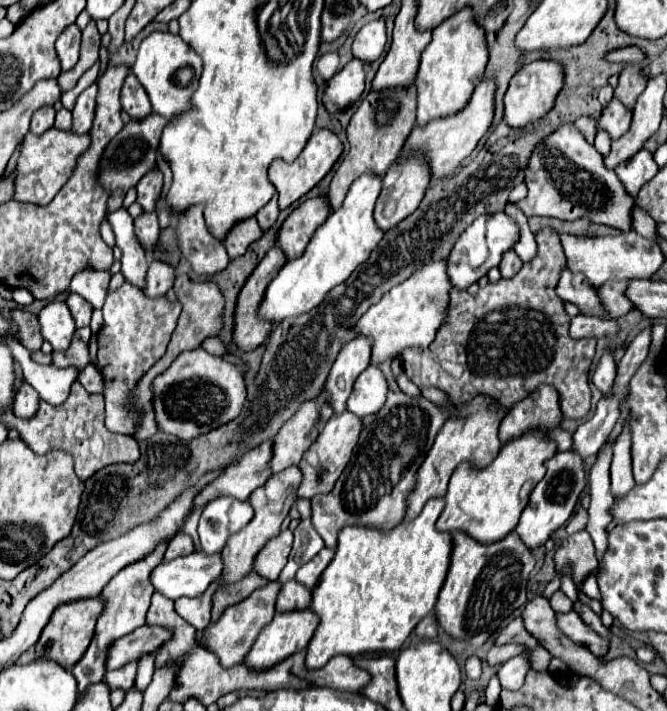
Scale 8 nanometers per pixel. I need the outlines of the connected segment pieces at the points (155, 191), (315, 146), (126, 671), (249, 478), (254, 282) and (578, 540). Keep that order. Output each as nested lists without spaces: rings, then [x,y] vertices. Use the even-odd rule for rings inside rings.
[[[152,170],[148,172],[136,186],[138,190],[138,198],[136,202],[142,206],[144,212],[152,212],[156,206],[156,200],[160,198],[162,192],[162,172],[160,170]]]
[[[322,128],[322,130],[316,130],[310,136],[306,148],[302,150],[302,154],[294,162],[290,162],[290,164],[288,162],[282,162],[282,160],[272,162],[272,166],[268,170],[268,178],[274,184],[276,192],[278,192],[278,208],[284,210],[292,202],[300,200],[306,192],[310,192],[330,172],[330,168],[340,158],[340,154],[342,154],[342,142],[338,140],[338,136],[334,132]]]
[[[130,662],[126,666],[122,666],[120,670],[112,670],[106,672],[106,686],[110,686],[110,692],[120,688],[120,690],[130,690],[134,686],[134,678],[136,678],[136,662]]]
[[[266,440],[260,446],[252,448],[248,454],[242,456],[242,460],[236,466],[230,466],[226,474],[222,474],[210,486],[206,486],[194,500],[194,506],[204,506],[210,498],[222,494],[234,496],[236,500],[248,500],[248,496],[256,488],[260,488],[272,474],[270,454],[272,454],[272,440]]]
[[[272,248],[262,258],[258,268],[252,272],[244,288],[240,290],[238,304],[236,304],[236,316],[234,316],[236,320],[234,342],[244,352],[256,350],[260,344],[264,344],[264,340],[270,336],[270,330],[274,328],[272,322],[262,322],[262,318],[258,318],[258,306],[264,298],[266,286],[286,262],[288,260],[284,252],[280,248]]]
[[[585,530],[583,532],[584,535],[577,535],[576,538],[574,536],[566,538],[554,554],[556,572],[564,576],[564,568],[570,566],[572,580],[574,580],[578,590],[582,588],[584,578],[594,574],[598,568],[593,541],[590,542],[589,535]]]

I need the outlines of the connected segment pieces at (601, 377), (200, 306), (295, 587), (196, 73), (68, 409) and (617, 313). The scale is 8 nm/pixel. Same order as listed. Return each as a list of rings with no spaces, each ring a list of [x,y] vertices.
[[[604,354],[598,362],[596,372],[592,374],[592,384],[602,392],[602,396],[610,396],[614,376],[616,376],[616,366],[614,366],[614,360],[612,360],[612,354]]]
[[[180,274],[174,282],[174,292],[178,296],[178,300],[182,302],[182,314],[180,314],[180,320],[178,320],[178,326],[172,334],[172,340],[168,344],[168,350],[166,354],[146,372],[146,376],[138,382],[138,388],[136,388],[136,402],[138,406],[144,410],[144,418],[134,434],[136,440],[146,440],[150,436],[156,434],[158,430],[158,424],[154,420],[154,408],[152,408],[152,398],[154,398],[154,392],[152,392],[152,382],[158,374],[162,374],[162,370],[166,370],[174,358],[178,358],[178,354],[186,352],[186,350],[194,350],[198,348],[206,338],[212,338],[212,336],[218,336],[218,332],[222,330],[224,322],[222,322],[222,316],[224,316],[224,296],[220,294],[218,286],[214,282],[190,282],[190,278],[186,274]]]
[[[290,580],[282,586],[276,602],[276,612],[290,612],[290,610],[302,610],[310,604],[310,588],[302,586],[296,580]]]
[[[152,32],[142,40],[138,48],[138,58],[132,66],[132,74],[144,86],[154,112],[170,120],[178,114],[184,114],[186,110],[192,110],[190,94],[194,94],[194,90],[198,88],[202,58],[194,50],[190,50],[190,46],[186,46],[180,36],[174,36],[170,32]]]
[[[78,382],[72,384],[72,392],[64,404],[52,406],[52,404],[40,400],[40,408],[34,418],[22,420],[22,418],[16,418],[14,412],[6,412],[2,416],[2,422],[8,428],[16,428],[20,432],[20,438],[26,442],[26,446],[36,454],[46,454],[54,448],[72,454],[76,474],[80,480],[88,480],[94,472],[98,472],[110,464],[120,464],[120,462],[134,464],[140,456],[138,442],[134,438],[122,436],[122,434],[112,434],[110,430],[106,430],[102,394],[88,394],[84,390],[84,386]]]
[[[612,280],[612,282],[606,282],[596,288],[598,296],[602,298],[602,306],[604,306],[602,318],[604,320],[616,320],[632,310],[630,300],[626,300],[626,296],[624,296],[626,286],[628,286],[628,282]]]

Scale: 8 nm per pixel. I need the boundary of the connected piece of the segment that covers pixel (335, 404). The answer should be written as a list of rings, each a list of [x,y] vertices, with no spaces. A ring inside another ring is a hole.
[[[356,336],[340,350],[324,386],[324,392],[328,396],[326,402],[330,402],[336,414],[342,414],[346,410],[346,400],[350,396],[354,380],[358,374],[362,374],[362,370],[366,370],[366,366],[370,366],[370,338]]]

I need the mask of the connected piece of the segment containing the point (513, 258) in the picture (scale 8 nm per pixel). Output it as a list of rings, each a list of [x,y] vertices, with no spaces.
[[[508,250],[504,256],[502,256],[502,262],[500,262],[500,274],[502,278],[512,278],[520,268],[522,268],[522,262],[520,258],[516,256],[514,250]]]

